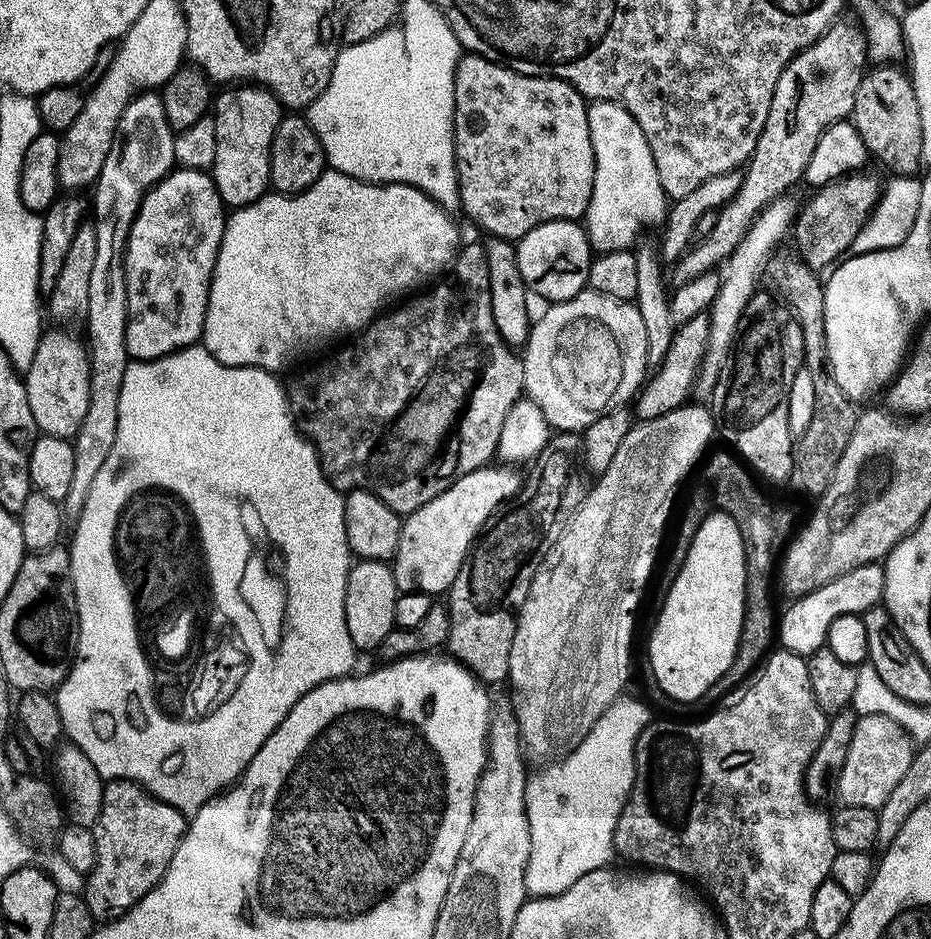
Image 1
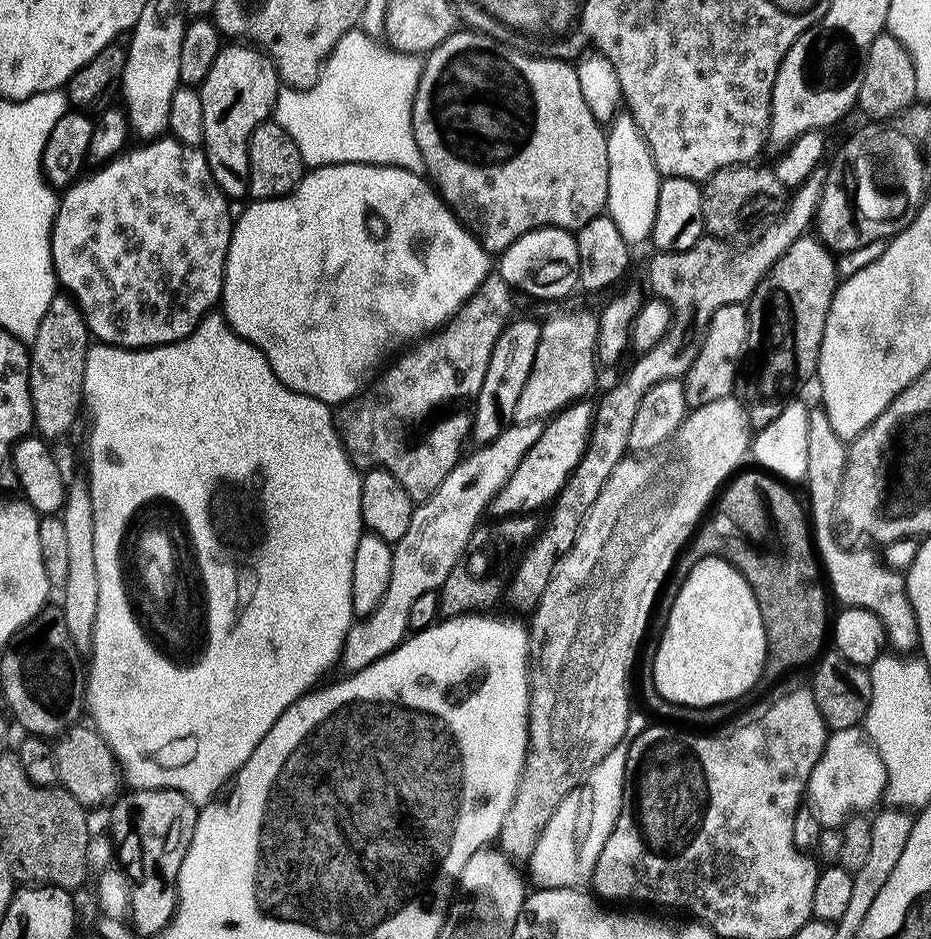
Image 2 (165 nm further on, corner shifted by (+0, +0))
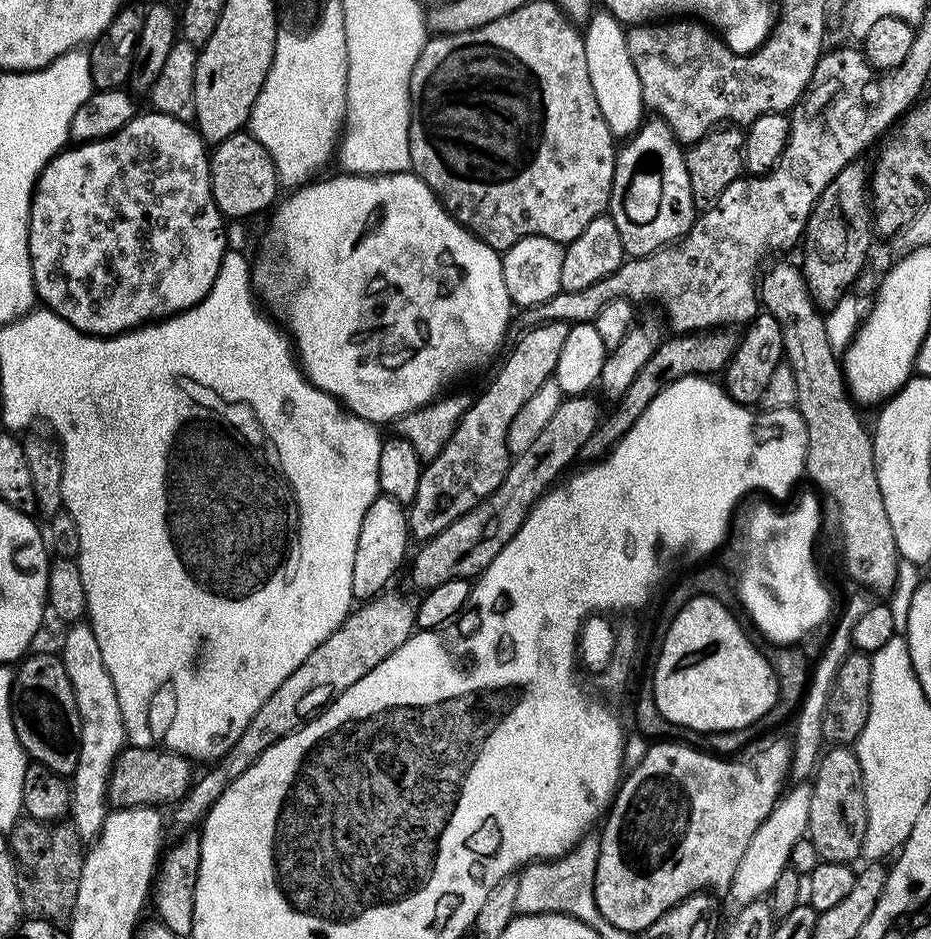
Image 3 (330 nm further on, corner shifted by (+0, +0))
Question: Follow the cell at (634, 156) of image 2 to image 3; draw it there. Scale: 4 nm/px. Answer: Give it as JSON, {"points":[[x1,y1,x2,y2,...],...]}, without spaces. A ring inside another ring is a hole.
{"points":[[598,10,588,18,582,35,586,46,586,66,598,108,602,111,612,136,618,140,627,139,643,123,642,112,645,112,646,105,642,98,638,72,630,59,625,27,610,12]]}

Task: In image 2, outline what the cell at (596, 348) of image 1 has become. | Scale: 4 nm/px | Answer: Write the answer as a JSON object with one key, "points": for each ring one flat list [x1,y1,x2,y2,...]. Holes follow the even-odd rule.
{"points":[[564,312,543,321,538,342,538,354,526,386,522,386,522,398,518,398,515,422,530,422,551,417,569,404,583,400,596,384,596,339,600,329,599,319,588,312]]}

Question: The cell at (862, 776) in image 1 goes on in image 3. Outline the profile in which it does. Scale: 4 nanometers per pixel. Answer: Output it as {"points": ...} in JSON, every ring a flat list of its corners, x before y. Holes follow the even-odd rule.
{"points":[[800,782,797,788,789,787,772,808,772,813,758,826,754,838,746,846,746,854,735,865,732,885,728,888,728,900,735,906,743,906,767,897,767,892,780,880,780,875,789,867,791,851,800,840,805,839,810,822,810,802,812,789]]}

